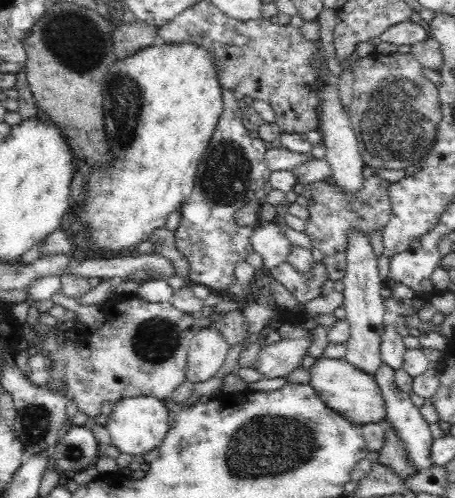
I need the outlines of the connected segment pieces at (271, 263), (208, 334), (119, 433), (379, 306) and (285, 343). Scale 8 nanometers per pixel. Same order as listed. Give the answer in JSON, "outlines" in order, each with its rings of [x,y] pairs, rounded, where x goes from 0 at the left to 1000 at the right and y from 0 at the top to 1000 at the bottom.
{"outlines":[[[[602,444],[569,446],[549,486],[558,506],[576,514],[582,544],[629,526],[644,496],[633,472]]],[[[475,657],[442,659],[411,701],[407,759],[424,771],[462,763],[488,739],[505,699]]],[[[281,795],[264,799],[259,809],[233,821],[244,892],[264,902],[266,912],[286,912],[305,922],[319,908],[352,896],[367,873],[374,847],[374,823],[363,803],[341,795]]],[[[769,454],[756,518],[760,530],[758,554],[752,560],[756,568],[754,616],[760,622],[758,645],[769,661],[767,683],[756,693],[760,699],[758,723],[774,735],[822,753],[824,743],[831,743],[831,735],[840,731],[833,697],[844,663],[842,633],[848,616],[844,600],[835,592],[837,578],[846,576],[846,568],[835,558],[829,514],[813,488],[811,472]]],[[[624,679],[602,691],[589,691],[571,703],[567,721],[554,735],[576,747],[582,759],[633,755],[655,737],[679,711],[684,679]]]]}

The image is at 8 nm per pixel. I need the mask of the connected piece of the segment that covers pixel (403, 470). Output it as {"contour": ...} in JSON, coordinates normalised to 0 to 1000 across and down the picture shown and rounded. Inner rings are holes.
{"contour":[[[848,843],[844,851],[848,855],[848,884],[842,898],[831,906],[831,930],[846,932],[853,940],[873,948],[888,966],[892,956],[916,952],[914,942],[910,942],[905,930],[897,926],[892,898],[888,898],[884,884],[866,869],[866,861],[862,861],[857,847]]]}

